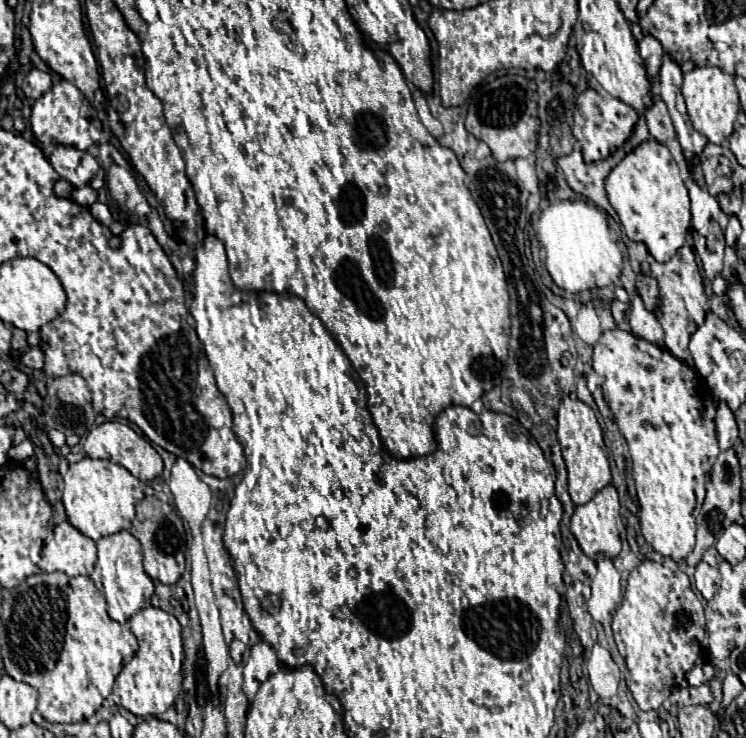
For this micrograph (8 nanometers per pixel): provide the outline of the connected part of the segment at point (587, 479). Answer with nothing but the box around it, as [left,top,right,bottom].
[558,398,612,506]

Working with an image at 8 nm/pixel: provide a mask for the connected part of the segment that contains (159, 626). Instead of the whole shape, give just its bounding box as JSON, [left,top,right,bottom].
[114,606,184,718]

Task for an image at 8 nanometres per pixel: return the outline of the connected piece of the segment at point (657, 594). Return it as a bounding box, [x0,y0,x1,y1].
[612,560,704,710]

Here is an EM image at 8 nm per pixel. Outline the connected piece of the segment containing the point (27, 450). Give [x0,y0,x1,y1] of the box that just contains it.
[8,440,34,462]

